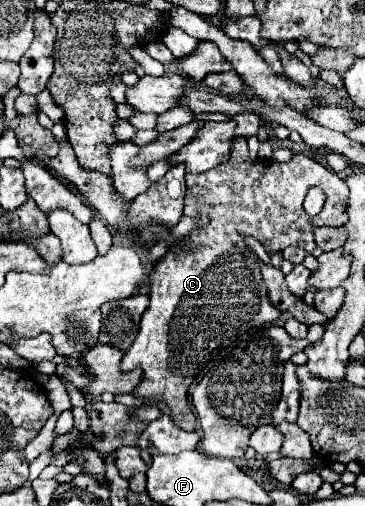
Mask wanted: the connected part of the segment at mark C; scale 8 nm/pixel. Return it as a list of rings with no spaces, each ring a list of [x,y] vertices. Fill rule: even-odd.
[[[233,139],[233,149],[231,149],[231,157],[229,157],[227,163],[221,163],[221,165],[217,165],[215,169],[209,169],[209,171],[205,171],[205,173],[186,173],[185,181],[187,188],[185,192],[185,215],[187,215],[187,217],[195,217],[195,219],[201,217],[201,215],[207,215],[207,217],[209,217],[209,225],[207,225],[205,229],[191,231],[191,233],[183,239],[183,243],[181,243],[179,247],[175,247],[173,251],[167,251],[167,255],[165,255],[163,259],[159,259],[157,265],[153,267],[153,271],[151,271],[151,275],[149,275],[149,285],[151,285],[149,299],[151,299],[151,303],[149,303],[149,307],[147,307],[147,311],[145,311],[141,323],[139,323],[137,339],[133,341],[133,345],[129,347],[129,351],[125,353],[125,357],[123,357],[123,361],[121,361],[121,369],[123,369],[123,371],[131,371],[131,369],[135,369],[135,367],[141,367],[141,369],[145,371],[145,375],[143,375],[143,379],[141,379],[141,383],[137,385],[137,389],[135,389],[133,395],[135,395],[135,397],[147,397],[147,399],[153,399],[153,401],[165,401],[165,403],[169,405],[169,409],[171,409],[173,421],[175,421],[181,429],[193,431],[193,419],[195,419],[195,415],[193,415],[193,409],[191,409],[191,405],[189,405],[189,401],[187,401],[187,391],[189,391],[189,385],[193,383],[193,379],[203,371],[203,365],[205,365],[205,359],[203,359],[203,357],[205,357],[205,351],[227,351],[227,353],[219,353],[219,357],[217,357],[217,363],[219,363],[219,359],[225,359],[225,355],[229,355],[229,351],[233,351],[233,347],[235,347],[235,337],[237,337],[237,341],[239,341],[241,337],[247,335],[247,331],[251,331],[251,329],[255,329],[255,327],[265,327],[267,323],[275,321],[275,319],[281,315],[281,311],[269,301],[267,287],[265,287],[265,283],[263,283],[263,279],[261,279],[259,261],[257,261],[255,253],[245,245],[243,237],[253,237],[253,239],[257,239],[269,253],[281,253],[281,251],[283,251],[285,247],[289,247],[289,245],[303,247],[307,253],[311,253],[311,251],[315,249],[313,231],[315,231],[317,227],[321,227],[321,225],[327,225],[327,227],[341,227],[341,225],[347,223],[345,199],[349,197],[349,187],[347,187],[347,183],[345,183],[339,175],[335,175],[333,171],[325,169],[321,163],[317,163],[317,161],[305,157],[303,153],[297,153],[289,163],[277,163],[277,161],[273,161],[273,159],[257,159],[257,161],[253,161],[253,159],[249,157],[247,141],[245,141],[245,139]],[[315,185],[319,185],[319,187],[323,189],[323,193],[327,195],[327,201],[325,201],[325,207],[321,209],[319,215],[309,217],[309,215],[303,211],[303,199],[305,199],[307,191],[309,191],[311,187],[315,187]],[[237,329],[241,329],[241,337],[235,333]]]

